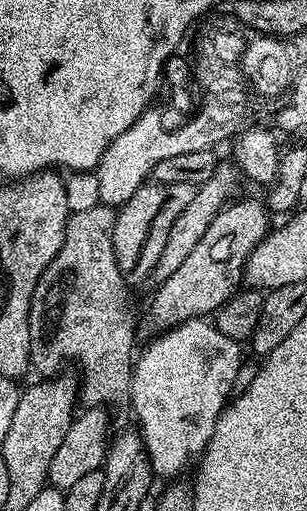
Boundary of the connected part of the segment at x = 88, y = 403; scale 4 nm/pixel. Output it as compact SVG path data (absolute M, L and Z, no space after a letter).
M94 203L91 209L75 208L71 212L66 220L64 243L60 251L56 251L56 259L52 259L44 275L40 275L28 315L30 363L33 372L38 372L43 378L52 377L61 374L65 370L62 368L69 361L75 361L82 372L80 401L86 407L111 407L117 401L125 402L130 391L136 317L130 314L130 309L126 306L130 301L126 294L128 281L116 263L116 253L112 247L115 216L115 210L111 206L101 203Z

